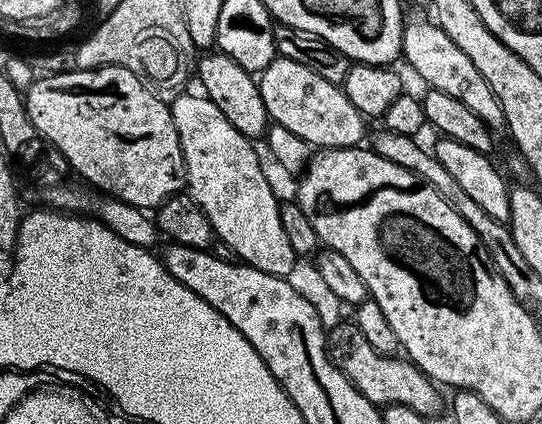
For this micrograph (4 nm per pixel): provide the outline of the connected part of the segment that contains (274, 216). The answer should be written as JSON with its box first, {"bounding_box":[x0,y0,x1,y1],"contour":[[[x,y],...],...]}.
{"bounding_box":[170,93,298,278],"contour":[[[181,93],[179,96],[176,97],[180,97],[181,98],[176,98],[176,99],[171,99],[170,102],[170,109],[172,112],[172,119],[174,120],[174,128],[176,129],[176,131],[178,132],[178,140],[180,141],[180,147],[182,148],[182,156],[184,157],[184,180],[186,183],[186,190],[187,193],[192,195],[192,198],[194,199],[194,201],[196,201],[196,203],[198,205],[200,205],[200,207],[202,208],[202,212],[206,212],[206,216],[208,217],[208,219],[210,220],[210,224],[212,225],[212,232],[213,235],[215,235],[215,237],[217,239],[220,238],[222,241],[225,242],[226,245],[229,246],[230,249],[233,250],[235,255],[235,257],[237,259],[239,259],[239,261],[241,263],[247,264],[249,266],[253,266],[254,268],[258,268],[259,270],[261,270],[262,272],[266,272],[267,274],[273,274],[274,276],[278,276],[279,278],[283,278],[285,276],[291,275],[291,270],[295,268],[296,266],[296,262],[298,262],[298,256],[297,254],[294,252],[294,248],[290,248],[290,240],[286,240],[286,232],[285,230],[282,229],[282,220],[280,219],[280,202],[278,201],[278,197],[276,198],[276,194],[274,191],[272,191],[272,186],[270,183],[268,183],[268,178],[266,175],[264,175],[264,170],[262,167],[260,167],[260,158],[258,155],[256,155],[256,150],[253,145],[253,143],[250,141],[249,138],[247,138],[246,136],[242,136],[242,132],[238,132],[238,128],[234,128],[234,124],[230,124],[230,120],[226,120],[226,116],[222,116],[222,112],[218,112],[218,108],[216,107],[216,105],[214,103],[212,103],[212,101],[206,97],[201,96],[199,93],[196,94],[184,94]]]}

